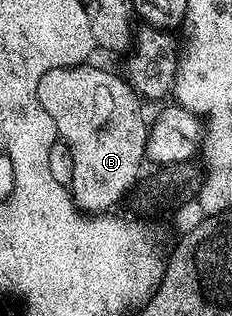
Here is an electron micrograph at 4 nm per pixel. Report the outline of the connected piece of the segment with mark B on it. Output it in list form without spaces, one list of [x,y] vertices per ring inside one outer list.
[[[90,66],[48,69],[48,73],[38,79],[38,106],[44,114],[52,117],[59,140],[66,143],[71,150],[73,174],[69,188],[74,202],[83,212],[106,213],[114,209],[118,202],[123,202],[131,187],[140,178],[142,163],[147,162],[148,119],[142,116],[143,100],[121,74],[113,75],[102,67]]]

